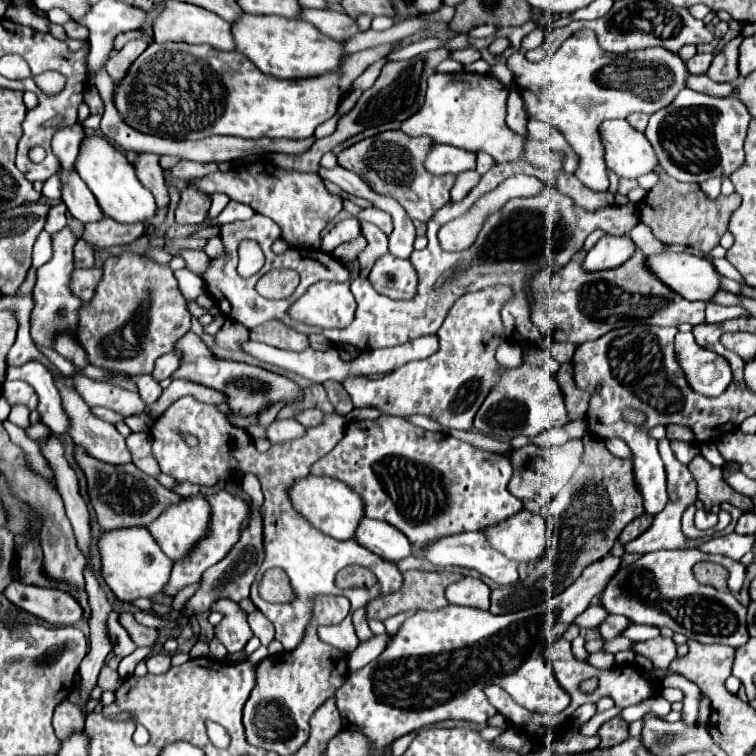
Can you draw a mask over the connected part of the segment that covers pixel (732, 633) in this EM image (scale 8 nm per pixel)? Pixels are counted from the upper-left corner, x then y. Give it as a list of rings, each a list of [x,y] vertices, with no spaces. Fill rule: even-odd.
[[[699,549],[655,551],[637,559],[633,567],[619,569],[617,577],[613,577],[603,591],[603,607],[609,613],[629,617],[631,623],[669,627],[675,633],[683,633],[699,643],[743,647],[749,641],[747,607],[741,605],[733,595],[723,595],[711,585],[701,585],[693,575],[693,565],[697,561],[721,563],[723,567],[729,567],[729,575],[733,575],[737,583],[745,581],[745,565],[729,557],[709,555]]]

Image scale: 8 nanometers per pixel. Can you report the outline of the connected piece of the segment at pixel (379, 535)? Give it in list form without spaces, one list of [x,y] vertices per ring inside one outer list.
[[[365,517],[363,525],[359,525],[359,533],[355,533],[355,541],[391,563],[413,555],[413,545],[409,539],[385,521]]]

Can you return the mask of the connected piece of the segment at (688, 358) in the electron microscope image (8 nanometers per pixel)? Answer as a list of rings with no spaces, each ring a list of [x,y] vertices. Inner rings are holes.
[[[677,333],[675,353],[677,363],[695,393],[705,397],[719,397],[729,387],[733,379],[729,361],[715,351],[697,345],[693,333]]]

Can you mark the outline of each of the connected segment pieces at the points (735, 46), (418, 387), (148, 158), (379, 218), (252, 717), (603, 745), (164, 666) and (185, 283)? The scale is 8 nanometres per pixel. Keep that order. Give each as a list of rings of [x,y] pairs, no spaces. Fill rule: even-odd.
[[[743,37],[733,39],[715,55],[715,59],[707,71],[707,77],[711,77],[713,81],[719,81],[719,83],[735,83],[739,79],[737,57],[739,57],[739,43],[741,41],[743,41]]]
[[[493,285],[459,297],[437,333],[439,351],[435,355],[421,361],[409,361],[381,379],[361,375],[349,375],[343,379],[343,387],[353,405],[373,407],[385,415],[397,417],[419,413],[449,429],[471,429],[475,413],[501,379],[503,365],[497,363],[495,351],[505,343],[501,309],[509,299],[513,299],[513,289],[509,285]]]
[[[139,155],[139,159],[135,161],[135,169],[139,173],[139,179],[143,181],[143,185],[147,185],[151,189],[151,193],[155,195],[157,207],[169,207],[171,197],[169,197],[169,189],[163,177],[163,169],[159,165],[159,157],[157,155]]]
[[[371,207],[371,209],[363,209],[359,215],[357,215],[359,221],[367,221],[367,223],[373,223],[377,225],[379,229],[383,229],[387,235],[391,235],[391,229],[393,229],[393,221],[391,221],[391,215],[387,215],[385,211],[377,209],[377,207]]]
[[[343,595],[317,597],[311,625],[301,645],[293,651],[269,655],[257,665],[257,685],[243,709],[247,743],[275,751],[277,755],[295,755],[309,739],[309,719],[315,709],[343,685],[347,679],[347,655],[323,643],[317,637],[317,625],[341,623],[349,613],[349,599]]]
[[[613,717],[611,721],[603,723],[603,725],[599,727],[599,731],[597,731],[597,735],[601,737],[599,749],[609,749],[609,747],[625,741],[625,739],[629,737],[627,727],[629,727],[629,725],[627,725],[623,719],[619,719],[619,717]]]
[[[157,653],[157,655],[147,657],[147,669],[153,675],[165,673],[169,667],[171,667],[171,655],[169,653]]]
[[[179,269],[175,271],[175,277],[179,281],[181,293],[187,297],[187,301],[195,301],[201,293],[205,293],[205,281],[191,273],[189,269]]]

